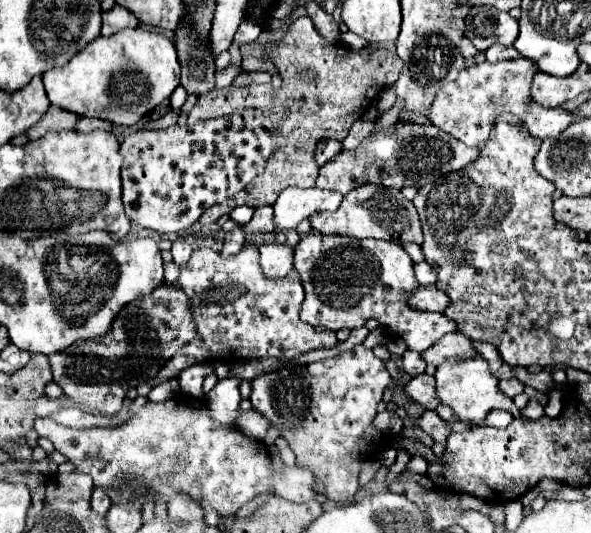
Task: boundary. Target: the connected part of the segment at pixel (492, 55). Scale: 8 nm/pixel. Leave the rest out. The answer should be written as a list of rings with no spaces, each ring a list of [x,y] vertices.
[[[492,46],[490,50],[486,50],[486,58],[488,62],[499,62],[503,60],[514,60],[514,58],[522,58],[520,52],[516,52],[514,46]]]

